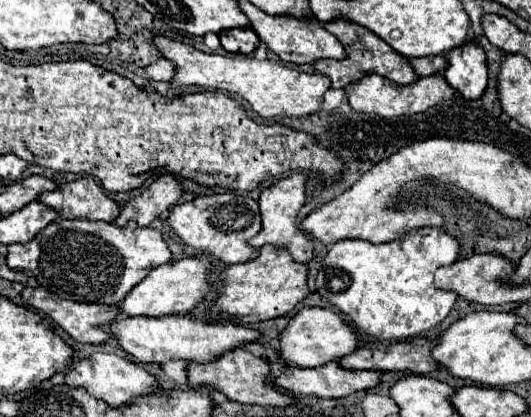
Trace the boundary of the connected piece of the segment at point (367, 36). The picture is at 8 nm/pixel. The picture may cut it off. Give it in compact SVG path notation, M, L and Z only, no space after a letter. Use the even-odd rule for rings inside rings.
M336 19L336 21L328 21L324 25L324 29L330 31L344 45L344 49L348 53L348 57L344 61L320 59L320 61L314 63L314 67L316 67L318 73L324 73L324 75L330 77L334 89L340 89L340 87L346 87L346 85L350 85L354 81L360 81L368 73L378 73L382 77L388 77L388 79L400 83L400 85L412 85L414 81L418 81L416 71L412 69L410 61L406 57L402 57L400 53L392 51L386 41L382 41L378 35L374 35L372 31L368 31L366 27L360 27L360 25L356 25L352 21L346 21L346 19ZM354 75L358 75L358 77L354 77Z

